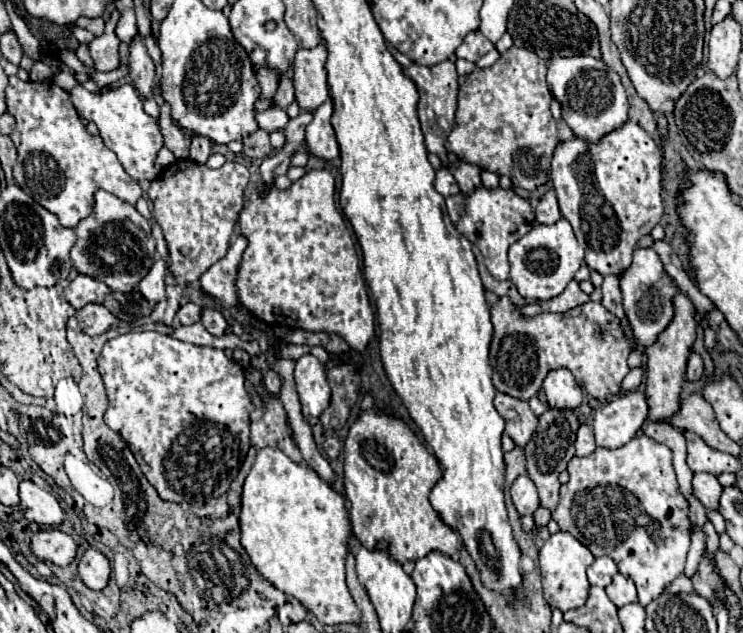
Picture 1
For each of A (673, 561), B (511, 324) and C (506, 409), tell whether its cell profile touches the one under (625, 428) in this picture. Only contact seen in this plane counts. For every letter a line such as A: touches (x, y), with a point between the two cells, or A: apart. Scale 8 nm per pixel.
A: touches (616, 447)
B: touches (609, 399)
C: apart

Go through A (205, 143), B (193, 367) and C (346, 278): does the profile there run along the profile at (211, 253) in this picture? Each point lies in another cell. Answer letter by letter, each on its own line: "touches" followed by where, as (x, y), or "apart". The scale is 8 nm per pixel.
A: touches (196, 162)
B: apart
C: touches (238, 215)

